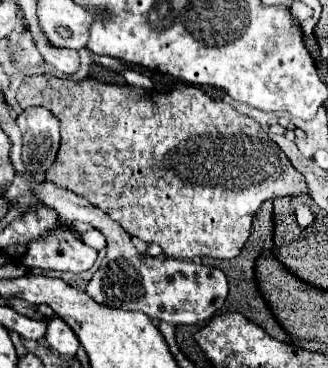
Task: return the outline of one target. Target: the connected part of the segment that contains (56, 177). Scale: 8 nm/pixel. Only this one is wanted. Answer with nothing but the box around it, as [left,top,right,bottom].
[17,76,307,260]

